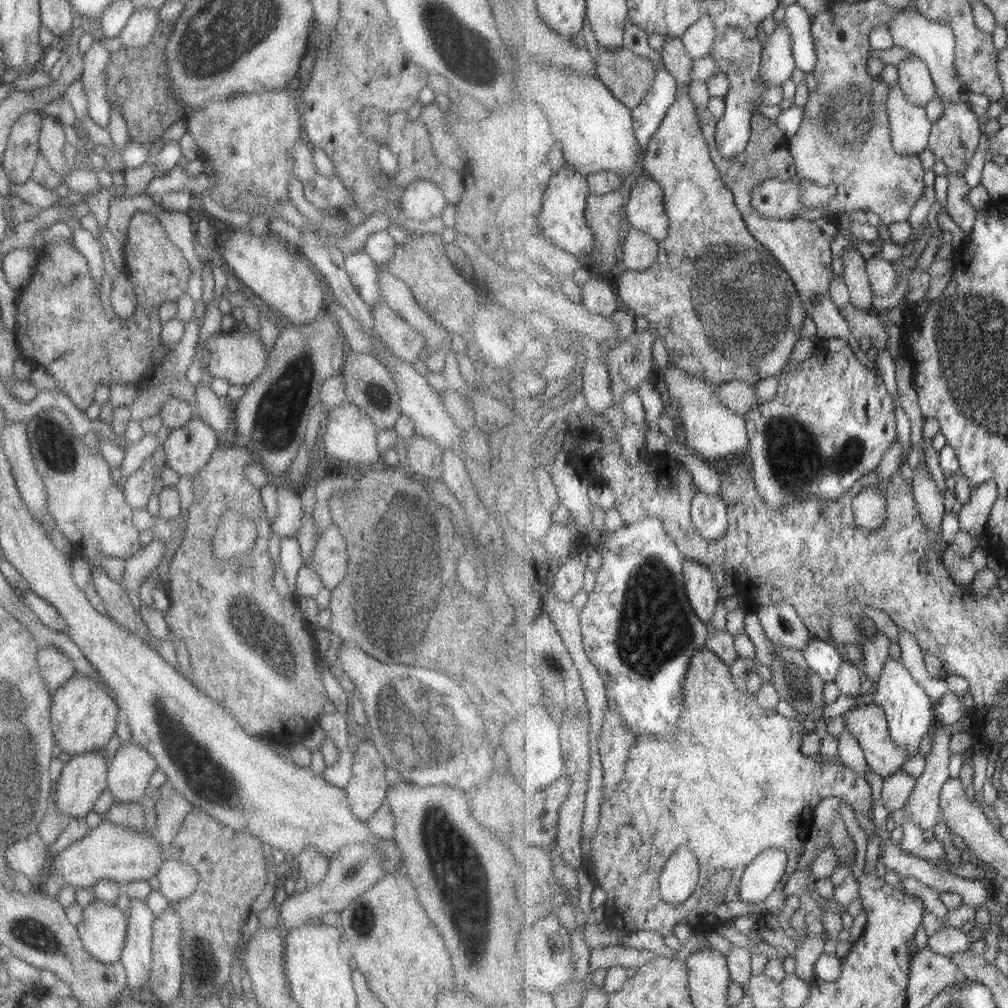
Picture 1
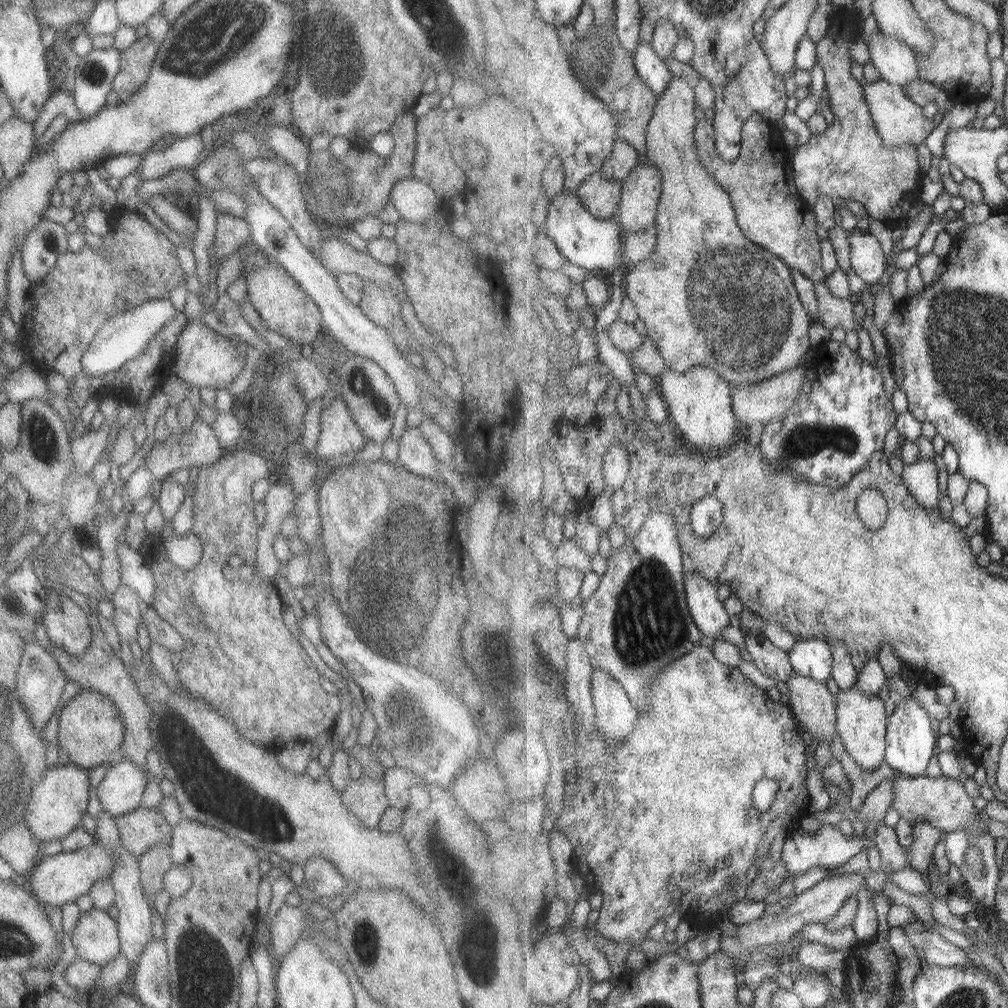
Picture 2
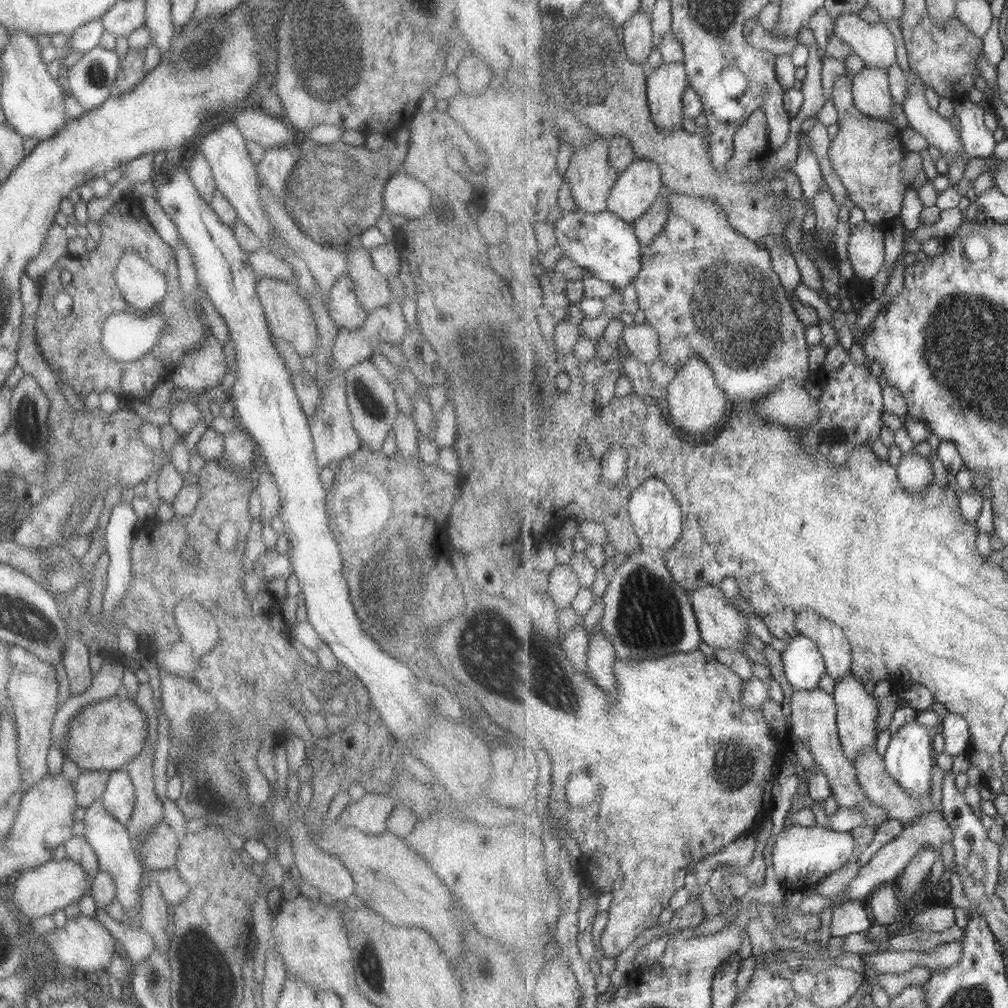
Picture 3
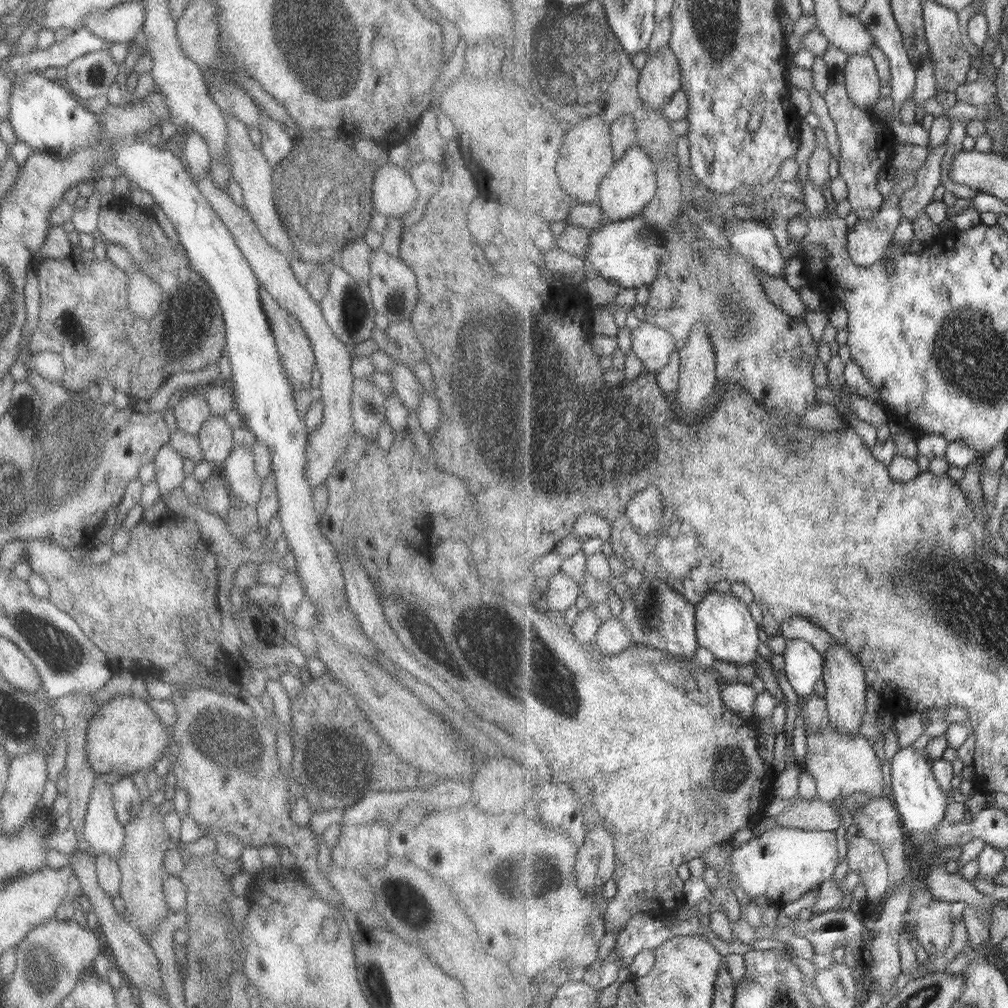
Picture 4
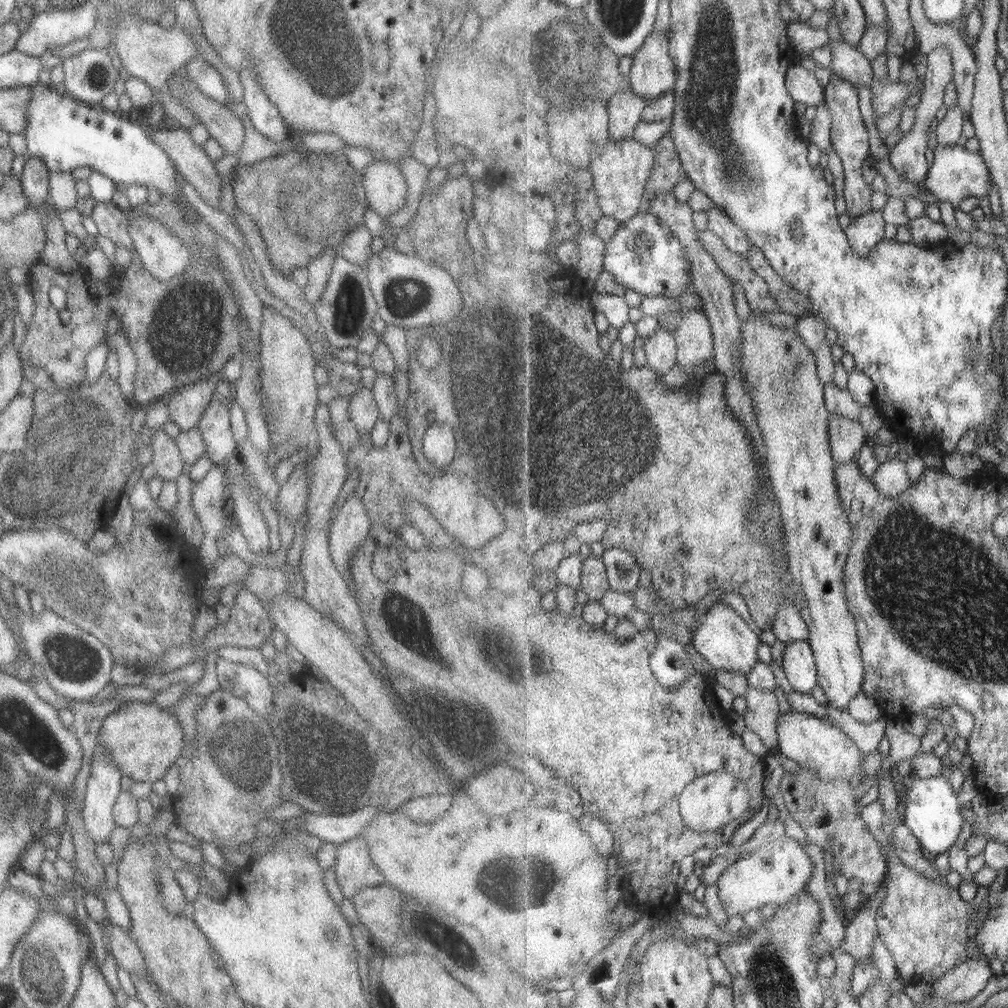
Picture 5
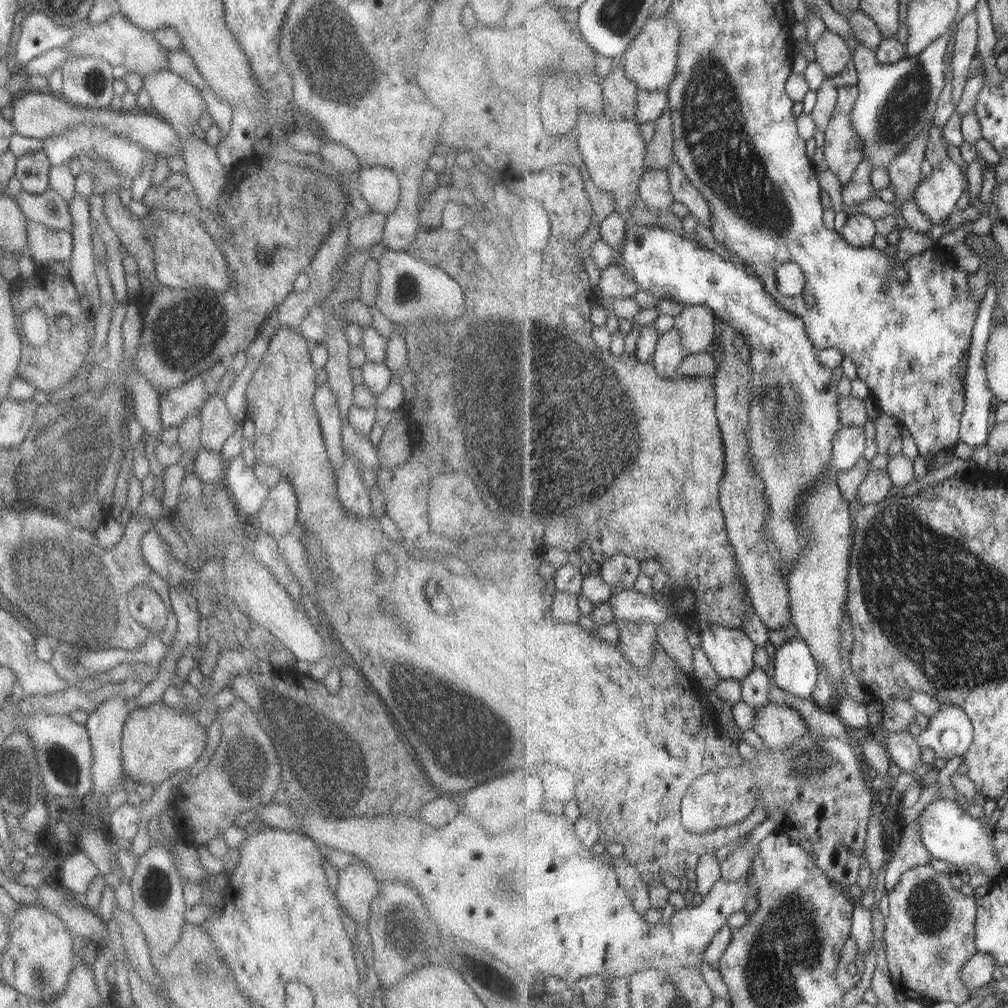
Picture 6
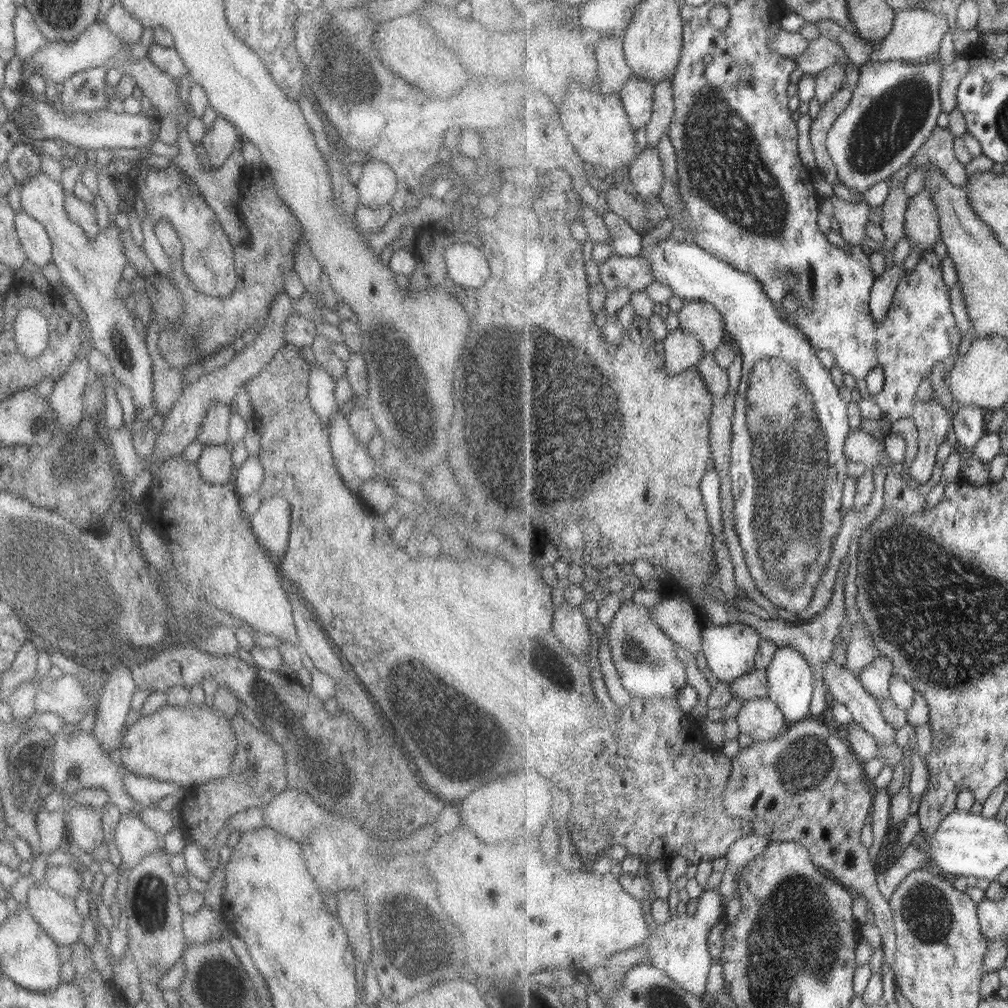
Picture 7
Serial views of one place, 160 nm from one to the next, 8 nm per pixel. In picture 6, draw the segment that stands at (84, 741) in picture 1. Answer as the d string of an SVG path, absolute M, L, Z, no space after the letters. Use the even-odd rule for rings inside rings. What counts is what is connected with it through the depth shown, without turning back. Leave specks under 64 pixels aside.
M160 702L147 708L135 707L122 724L120 759L122 774L131 780L149 783L154 787L182 770L192 771L197 758L205 748L207 728L203 728L194 716L173 710Z

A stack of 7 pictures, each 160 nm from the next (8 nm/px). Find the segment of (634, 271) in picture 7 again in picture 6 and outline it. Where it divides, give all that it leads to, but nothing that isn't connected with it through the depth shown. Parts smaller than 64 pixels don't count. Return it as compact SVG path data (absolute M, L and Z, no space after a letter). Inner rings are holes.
M613 264L601 271L600 290L613 298L635 297L641 290L640 284L619 264Z

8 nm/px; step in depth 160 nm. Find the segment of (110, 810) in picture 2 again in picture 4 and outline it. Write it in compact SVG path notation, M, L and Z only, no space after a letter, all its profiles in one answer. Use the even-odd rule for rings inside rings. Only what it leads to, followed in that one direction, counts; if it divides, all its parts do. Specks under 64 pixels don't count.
M123 776L110 784L115 818L124 825L140 809L141 800L131 777Z

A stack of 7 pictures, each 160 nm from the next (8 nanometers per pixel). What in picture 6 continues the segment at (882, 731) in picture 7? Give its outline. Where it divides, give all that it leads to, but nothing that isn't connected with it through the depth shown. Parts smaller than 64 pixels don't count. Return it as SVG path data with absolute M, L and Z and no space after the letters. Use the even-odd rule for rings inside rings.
M884 731L886 748L895 761L906 773L913 772L916 766L923 763L922 748L919 746L918 738L905 731Z

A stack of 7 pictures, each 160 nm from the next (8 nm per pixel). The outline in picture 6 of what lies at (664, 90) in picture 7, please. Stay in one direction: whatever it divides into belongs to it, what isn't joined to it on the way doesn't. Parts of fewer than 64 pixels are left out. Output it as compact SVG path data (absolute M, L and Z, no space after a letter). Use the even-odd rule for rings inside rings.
M667 110L659 120L656 121L657 132L653 135L653 140L648 142L648 154L646 166L648 169L665 169L671 168L675 162L674 152L674 126L671 118L671 110Z

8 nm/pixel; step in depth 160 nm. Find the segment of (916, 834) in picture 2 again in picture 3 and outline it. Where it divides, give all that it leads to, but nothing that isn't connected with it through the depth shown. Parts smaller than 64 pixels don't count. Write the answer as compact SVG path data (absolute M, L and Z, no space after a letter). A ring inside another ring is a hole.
M925 849L921 854L915 856L902 872L899 884L898 901L906 910L915 901L921 882L925 880L925 876L929 874L933 864L941 858L941 852L937 849Z

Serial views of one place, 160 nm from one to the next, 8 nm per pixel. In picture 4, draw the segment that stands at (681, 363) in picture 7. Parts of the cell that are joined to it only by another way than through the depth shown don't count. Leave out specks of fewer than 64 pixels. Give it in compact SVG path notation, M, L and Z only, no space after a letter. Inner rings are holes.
M647 322L632 330L632 339L633 350L639 355L639 360L643 362L647 371L659 372L665 369L671 361L672 354L679 348L676 338L668 330Z

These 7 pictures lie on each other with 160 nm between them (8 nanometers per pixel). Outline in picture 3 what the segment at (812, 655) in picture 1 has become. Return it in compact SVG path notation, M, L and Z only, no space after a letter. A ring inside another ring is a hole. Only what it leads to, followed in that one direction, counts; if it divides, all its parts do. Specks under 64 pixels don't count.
M802 635L790 640L782 659L786 677L794 690L820 688L823 676L828 673L821 648L811 638Z

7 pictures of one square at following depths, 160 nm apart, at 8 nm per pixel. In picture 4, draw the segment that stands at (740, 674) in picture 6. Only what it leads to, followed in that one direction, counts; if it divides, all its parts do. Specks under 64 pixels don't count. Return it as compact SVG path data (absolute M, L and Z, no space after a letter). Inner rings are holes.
M711 591L696 605L699 645L713 652L717 660L739 665L753 664L760 657L758 650L761 645L759 624L751 616L753 611L753 605L741 602L735 594Z

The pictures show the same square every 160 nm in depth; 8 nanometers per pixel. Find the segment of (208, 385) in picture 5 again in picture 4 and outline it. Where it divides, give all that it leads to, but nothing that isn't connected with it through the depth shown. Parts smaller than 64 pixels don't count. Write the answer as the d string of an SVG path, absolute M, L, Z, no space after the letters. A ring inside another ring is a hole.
M190 389L172 406L176 428L181 432L196 435L198 428L211 417L208 404L202 392Z

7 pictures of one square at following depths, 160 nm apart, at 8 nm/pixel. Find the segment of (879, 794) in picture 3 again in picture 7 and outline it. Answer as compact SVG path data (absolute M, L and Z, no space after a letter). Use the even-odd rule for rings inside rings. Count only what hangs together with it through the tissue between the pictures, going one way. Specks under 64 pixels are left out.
M769 698L745 701L736 715L741 734L748 734L754 741L768 741L787 732L790 724L785 715Z

